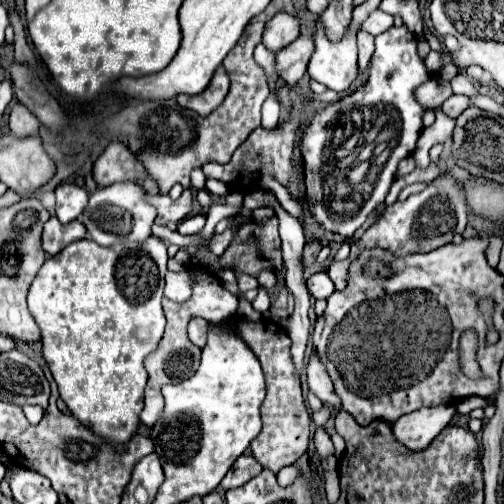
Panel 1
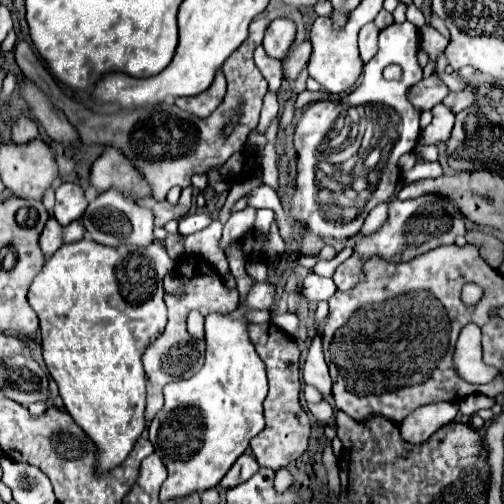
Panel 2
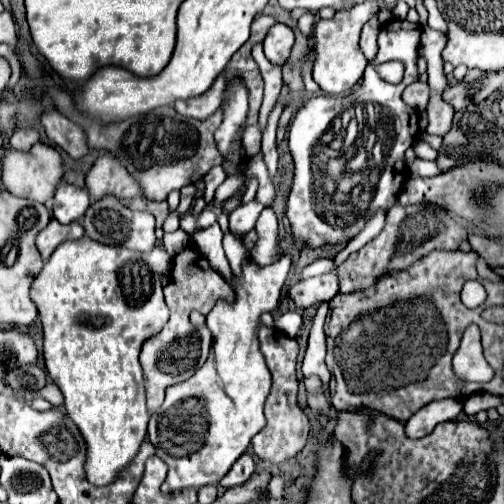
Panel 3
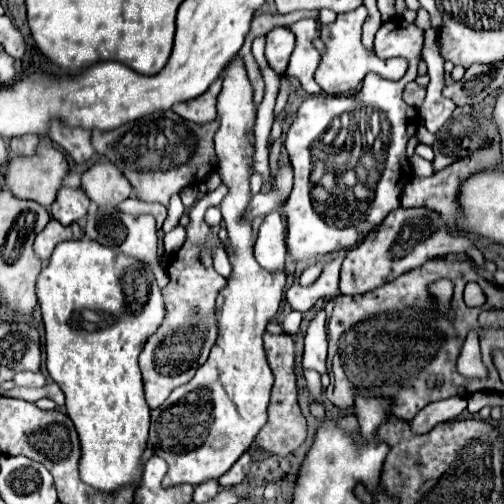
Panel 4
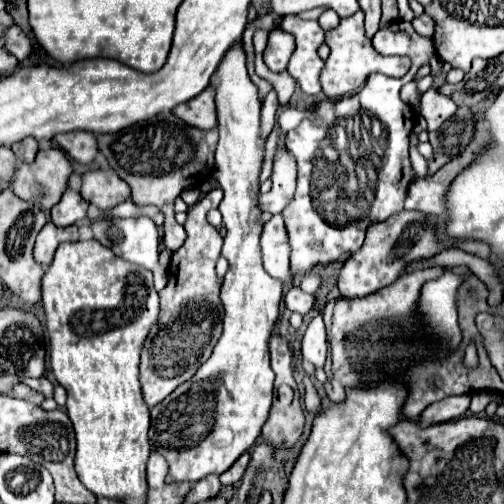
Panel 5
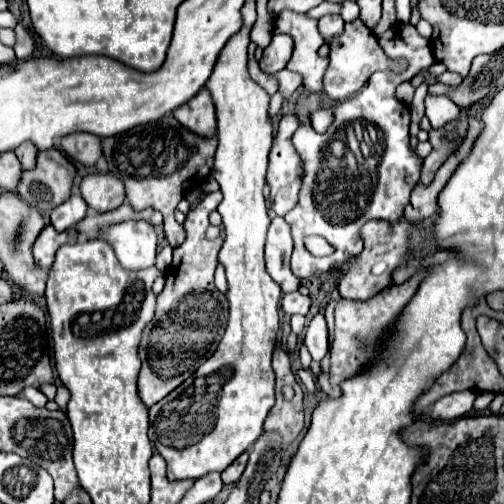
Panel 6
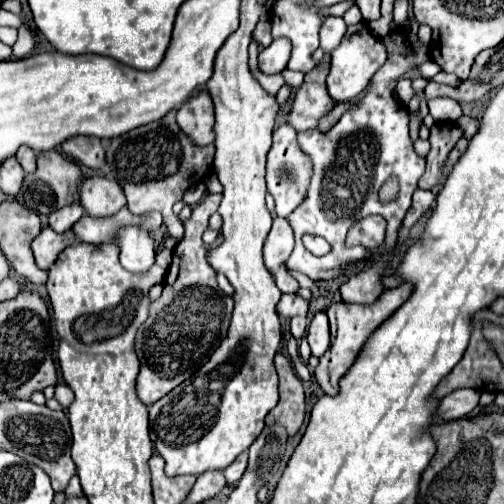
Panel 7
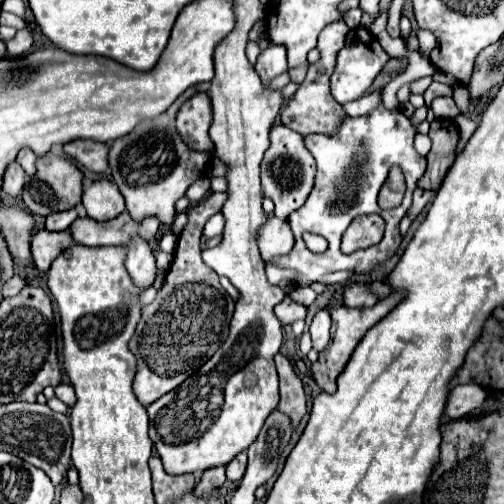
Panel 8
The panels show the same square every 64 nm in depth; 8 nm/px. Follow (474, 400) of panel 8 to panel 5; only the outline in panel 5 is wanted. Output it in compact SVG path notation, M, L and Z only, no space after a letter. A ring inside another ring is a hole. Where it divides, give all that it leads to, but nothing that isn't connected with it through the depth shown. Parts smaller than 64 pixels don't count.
M448 396L440 402L430 404L422 412L420 424L426 428L426 426L438 424L438 422L448 422L448 420L464 416L468 412L468 408L470 408L470 396Z

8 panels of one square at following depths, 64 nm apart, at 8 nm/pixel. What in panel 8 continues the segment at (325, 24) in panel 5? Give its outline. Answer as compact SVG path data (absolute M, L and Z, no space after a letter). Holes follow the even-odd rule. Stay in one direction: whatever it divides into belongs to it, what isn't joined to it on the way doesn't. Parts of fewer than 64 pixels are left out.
M338 20L334 24L328 24L320 36L318 36L318 50L320 50L320 60L310 64L308 68L308 74L306 74L306 80L300 84L298 92L288 100L288 104L282 108L280 112L280 120L284 126L288 126L290 130L302 134L302 136L308 136L308 134L326 134L326 136L332 136L338 132L340 124L346 120L346 112L344 108L332 100L332 94L330 94L330 76L334 72L334 66L336 66L336 54L340 48L344 48L344 40L346 40L346 34L348 34L348 26L344 24L344 20Z

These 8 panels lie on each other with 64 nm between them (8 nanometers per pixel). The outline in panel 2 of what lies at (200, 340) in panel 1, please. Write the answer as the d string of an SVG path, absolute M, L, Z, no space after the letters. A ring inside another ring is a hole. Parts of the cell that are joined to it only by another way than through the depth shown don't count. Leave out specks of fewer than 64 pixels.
M190 312L188 316L188 332L192 338L202 338L204 336L204 318L200 312Z

